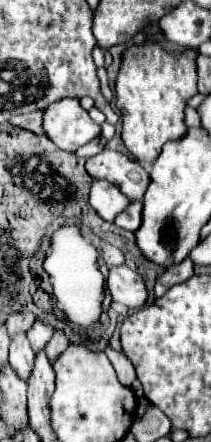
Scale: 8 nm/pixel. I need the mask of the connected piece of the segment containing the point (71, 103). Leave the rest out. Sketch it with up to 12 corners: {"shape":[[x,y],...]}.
{"shape":[[77,98],[43,112],[47,138],[65,152],[101,136]]}

